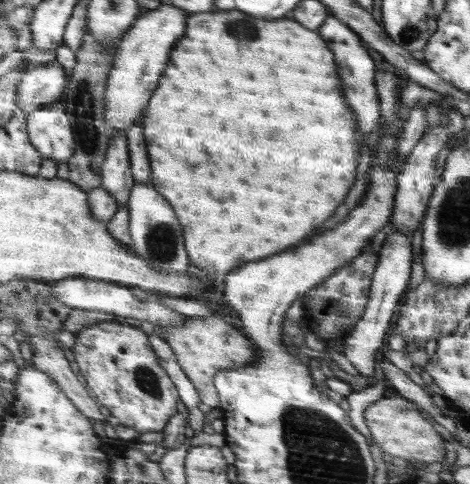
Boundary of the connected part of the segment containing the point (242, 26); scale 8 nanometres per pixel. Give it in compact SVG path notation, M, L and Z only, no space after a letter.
M240 10L202 12L190 16L190 36L186 36L186 40L174 48L174 56L170 56L170 68L166 68L166 76L162 76L162 84L158 84L158 92L153 93L148 106L143 135L152 164L150 184L154 184L154 188L162 188L162 196L166 196L166 200L178 208L178 216L182 216L182 224L186 224L186 248L190 248L190 256L194 256L194 266L206 270L208 274L227 275L236 266L244 266L248 262L272 256L286 246L298 244L316 226L330 218L354 184L358 166L358 154L354 146L354 128L358 132L357 114L348 112L342 100L334 54L326 48L324 40L316 32L302 28L294 20L262 20Z

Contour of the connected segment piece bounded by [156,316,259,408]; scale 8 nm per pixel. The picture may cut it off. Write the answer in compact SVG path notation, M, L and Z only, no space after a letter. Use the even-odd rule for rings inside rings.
M190 317L183 320L181 326L158 326L156 333L162 337L174 351L174 356L186 376L197 388L200 402L211 408L220 407L220 394L214 381L217 372L222 370L248 367L250 363L258 360L259 350L253 341L241 331L236 332L230 324L220 318Z

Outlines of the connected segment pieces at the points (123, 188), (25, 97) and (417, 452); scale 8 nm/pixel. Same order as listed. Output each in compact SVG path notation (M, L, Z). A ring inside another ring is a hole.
M114 128L112 132L108 156L103 164L101 187L114 197L120 207L129 202L135 181L128 134L124 128Z
M56 61L28 68L18 84L17 109L30 115L46 105L60 102L68 82L69 76Z
M402 395L384 396L369 405L364 411L364 416L371 438L384 452L393 457L398 456L404 460L436 467L444 463L446 448L444 448L442 436L434 430L430 422L426 422L426 418L416 408L412 408L412 402L408 402L408 399Z

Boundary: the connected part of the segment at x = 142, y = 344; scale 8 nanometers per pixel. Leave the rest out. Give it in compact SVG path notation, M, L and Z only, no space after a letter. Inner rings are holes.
M100 321L75 333L71 359L79 366L90 392L111 412L111 420L139 433L162 432L174 415L184 412L183 400L150 348L148 336L134 322Z

